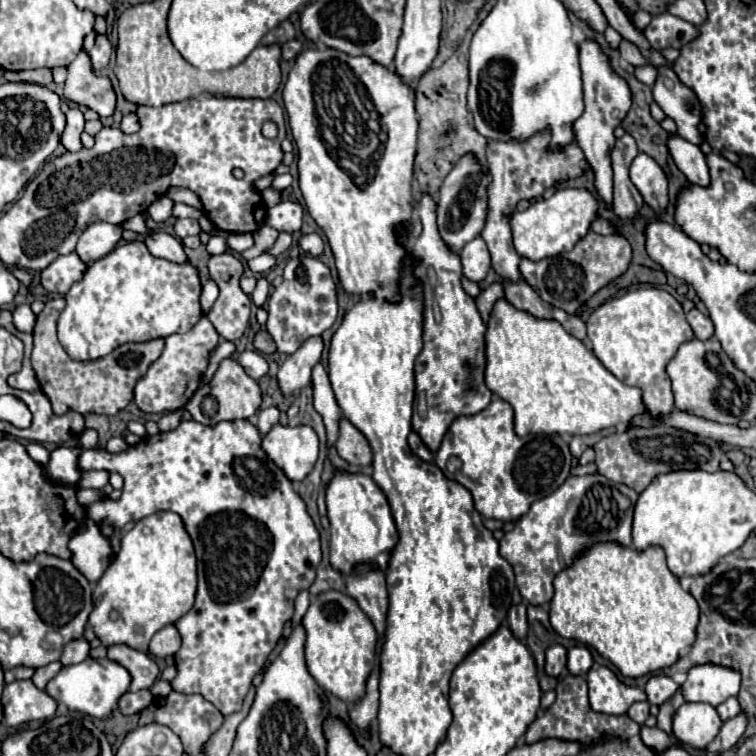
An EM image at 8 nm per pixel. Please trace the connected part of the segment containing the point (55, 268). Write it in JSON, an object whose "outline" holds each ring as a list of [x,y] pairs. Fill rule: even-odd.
{"outline":[[[73,252],[67,256],[59,256],[41,272],[41,284],[51,294],[67,294],[69,288],[83,278],[87,266]]]}

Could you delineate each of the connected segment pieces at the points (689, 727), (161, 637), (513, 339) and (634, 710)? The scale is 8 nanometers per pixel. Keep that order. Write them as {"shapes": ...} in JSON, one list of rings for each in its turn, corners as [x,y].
{"shapes":[[[[683,704],[673,720],[675,738],[693,750],[703,750],[721,728],[717,710],[709,704]]],[[[173,624],[169,626],[163,626],[153,638],[151,638],[151,644],[149,644],[149,652],[153,656],[173,656],[177,650],[181,648],[181,636],[177,632],[177,628]]],[[[497,300],[491,320],[487,324],[487,368],[485,384],[499,398],[507,400],[515,412],[515,434],[595,434],[619,424],[631,424],[633,418],[645,412],[639,388],[617,380],[599,358],[575,336],[571,336],[555,320],[539,320],[527,312],[513,308],[507,300]]],[[[635,702],[629,710],[627,710],[627,716],[631,720],[635,720],[639,726],[643,726],[643,722],[647,720],[649,716],[649,702]]]]}

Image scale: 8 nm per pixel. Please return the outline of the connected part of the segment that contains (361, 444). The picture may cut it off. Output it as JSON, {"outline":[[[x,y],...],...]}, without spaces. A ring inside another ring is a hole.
{"outline":[[[341,418],[341,424],[339,424],[339,440],[337,440],[337,452],[343,460],[349,460],[347,464],[351,466],[371,466],[371,460],[373,460],[373,454],[371,454],[371,448],[369,448],[369,442],[367,438],[345,418]]]}

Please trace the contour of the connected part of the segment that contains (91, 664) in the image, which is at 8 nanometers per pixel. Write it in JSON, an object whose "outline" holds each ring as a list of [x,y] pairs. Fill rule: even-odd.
{"outline":[[[87,658],[81,664],[61,668],[61,672],[47,684],[45,692],[55,702],[65,704],[69,710],[105,720],[105,718],[111,718],[113,708],[119,702],[119,696],[123,696],[129,690],[129,684],[131,684],[131,676],[121,664],[117,664],[113,660],[107,660],[107,658],[103,658],[103,664],[101,664],[99,660]]]}

